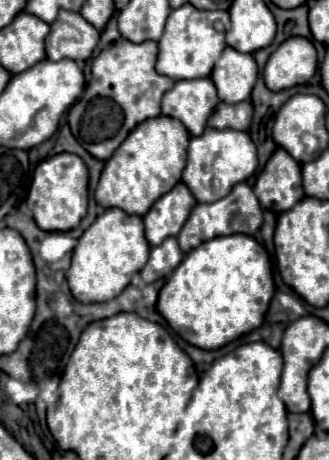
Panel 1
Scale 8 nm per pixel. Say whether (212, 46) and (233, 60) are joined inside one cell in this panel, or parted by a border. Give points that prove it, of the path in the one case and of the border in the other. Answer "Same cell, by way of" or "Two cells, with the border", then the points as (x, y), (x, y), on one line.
Two cells, with the border (210, 77), (214, 64), (219, 60), (226, 46)

